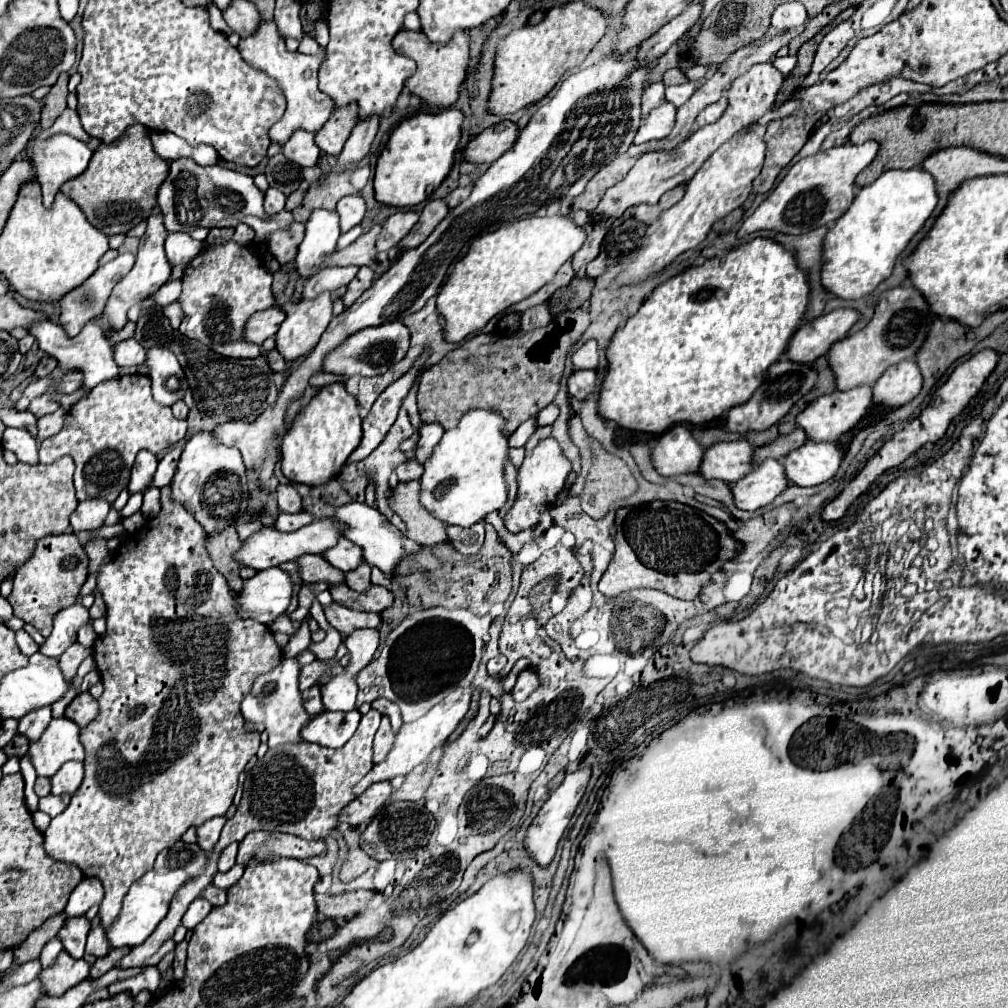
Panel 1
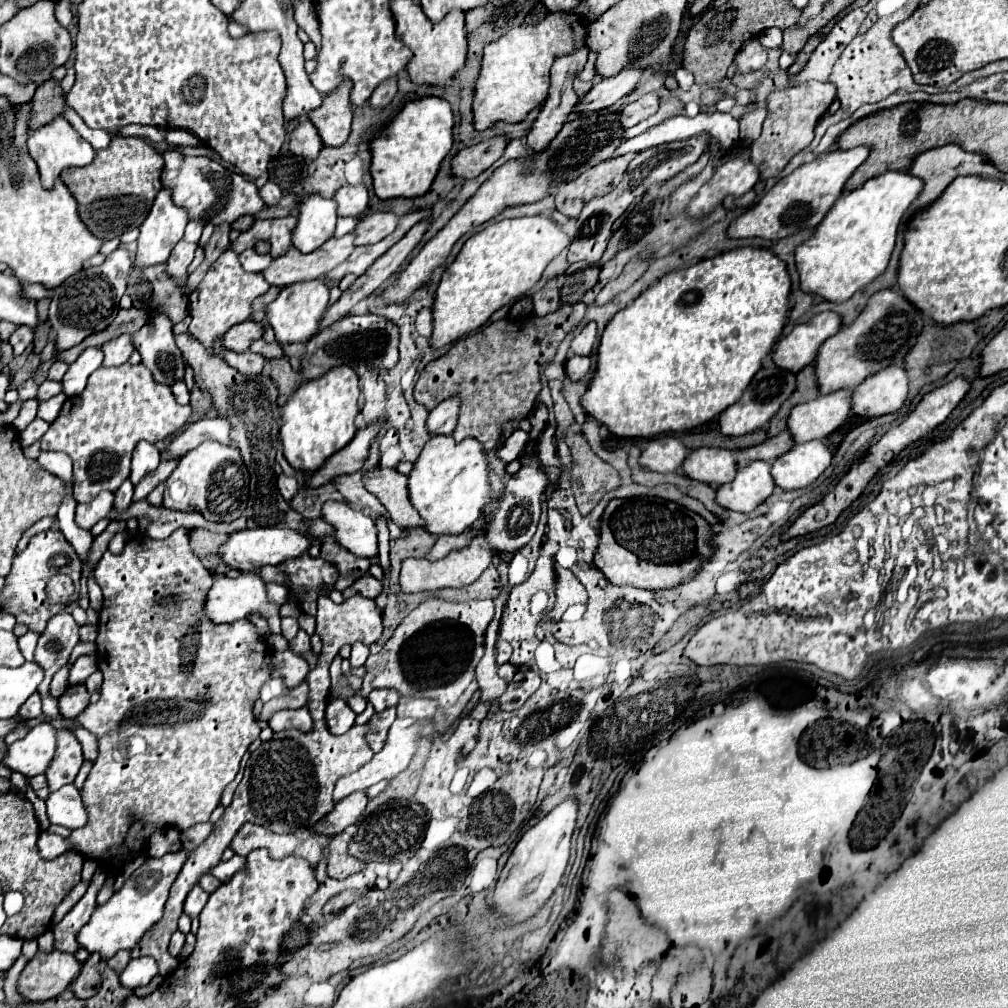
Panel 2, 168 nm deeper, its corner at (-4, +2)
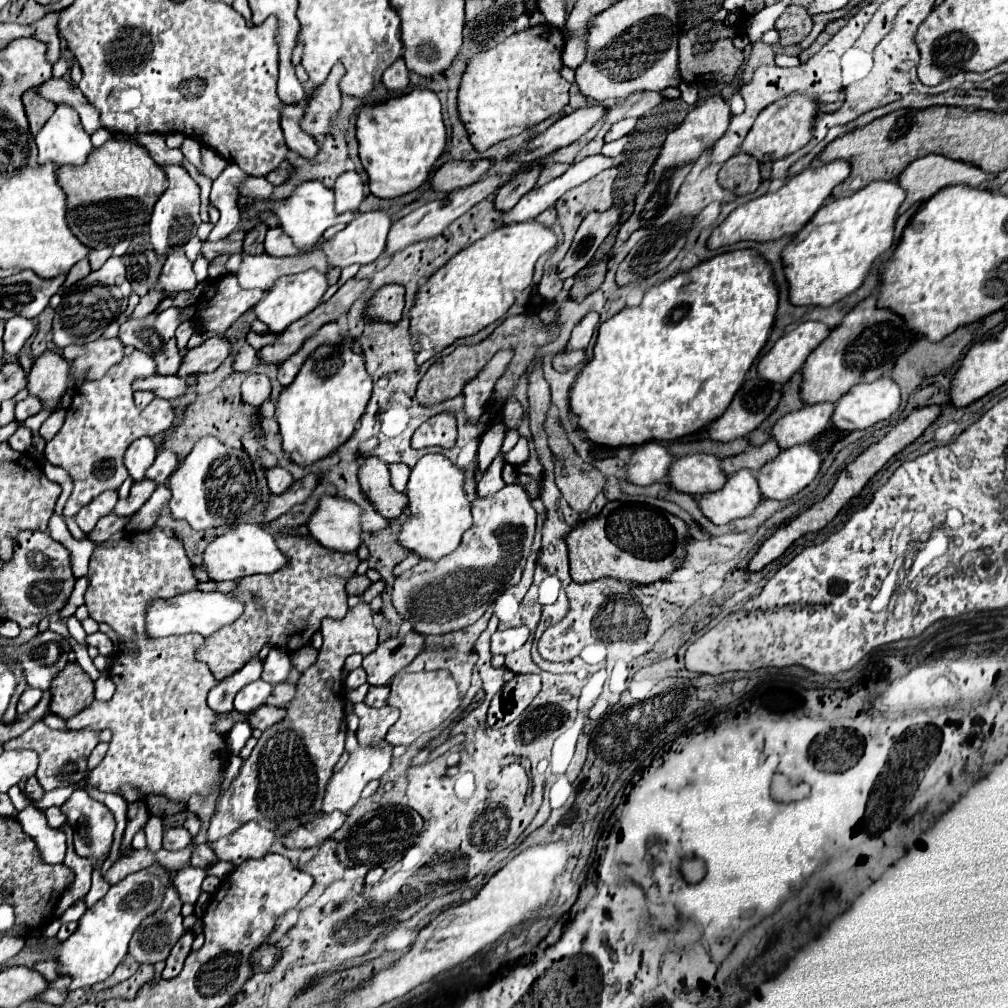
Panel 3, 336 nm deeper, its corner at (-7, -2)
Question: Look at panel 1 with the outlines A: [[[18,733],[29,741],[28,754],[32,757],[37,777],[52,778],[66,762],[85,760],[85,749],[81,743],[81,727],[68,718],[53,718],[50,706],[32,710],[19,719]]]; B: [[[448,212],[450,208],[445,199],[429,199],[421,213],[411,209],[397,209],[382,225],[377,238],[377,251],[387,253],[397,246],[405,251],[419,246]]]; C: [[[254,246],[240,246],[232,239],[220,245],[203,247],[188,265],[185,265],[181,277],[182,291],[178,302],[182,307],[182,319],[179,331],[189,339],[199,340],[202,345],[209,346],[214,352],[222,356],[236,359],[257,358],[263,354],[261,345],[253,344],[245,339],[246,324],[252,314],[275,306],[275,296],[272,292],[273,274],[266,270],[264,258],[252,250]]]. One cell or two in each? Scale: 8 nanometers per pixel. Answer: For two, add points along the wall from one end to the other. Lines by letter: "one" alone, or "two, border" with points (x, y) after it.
A: two, border (53, 718), (39, 738), (36, 741), (29, 742)
B: two, border (419, 213), (418, 222), (398, 245)
C: one

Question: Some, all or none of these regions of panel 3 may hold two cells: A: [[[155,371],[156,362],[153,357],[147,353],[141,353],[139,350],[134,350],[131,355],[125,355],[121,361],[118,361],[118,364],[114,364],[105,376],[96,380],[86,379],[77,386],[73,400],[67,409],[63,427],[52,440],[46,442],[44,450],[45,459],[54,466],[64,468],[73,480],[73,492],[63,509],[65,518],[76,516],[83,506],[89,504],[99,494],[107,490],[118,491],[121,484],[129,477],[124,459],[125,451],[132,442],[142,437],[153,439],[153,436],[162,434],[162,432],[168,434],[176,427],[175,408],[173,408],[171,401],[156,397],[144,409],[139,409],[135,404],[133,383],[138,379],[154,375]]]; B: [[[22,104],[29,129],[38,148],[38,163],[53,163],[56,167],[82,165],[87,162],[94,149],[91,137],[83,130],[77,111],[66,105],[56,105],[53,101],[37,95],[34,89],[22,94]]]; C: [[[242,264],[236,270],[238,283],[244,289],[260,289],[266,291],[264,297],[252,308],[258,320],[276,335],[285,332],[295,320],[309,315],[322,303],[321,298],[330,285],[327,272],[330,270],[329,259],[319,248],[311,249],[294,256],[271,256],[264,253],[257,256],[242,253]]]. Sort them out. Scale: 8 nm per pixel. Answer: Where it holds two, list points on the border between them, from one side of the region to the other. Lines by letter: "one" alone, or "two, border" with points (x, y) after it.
A: one
B: two, border (57, 105), (40, 130), (33, 136)
C: two, border (325, 275), (315, 268), (290, 273), (283, 275), (266, 291)

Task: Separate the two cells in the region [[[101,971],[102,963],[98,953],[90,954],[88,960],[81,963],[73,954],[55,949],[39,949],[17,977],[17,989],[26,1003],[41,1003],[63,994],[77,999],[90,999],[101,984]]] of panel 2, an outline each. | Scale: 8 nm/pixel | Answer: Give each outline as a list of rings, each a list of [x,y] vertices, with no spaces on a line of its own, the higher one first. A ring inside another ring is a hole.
[[[39,949],[17,977],[17,989],[26,1003],[41,1003],[66,994],[82,963],[73,954]]]
[[[98,953],[90,954],[82,963],[78,976],[70,983],[66,994],[77,999],[90,999],[101,984],[102,963]]]

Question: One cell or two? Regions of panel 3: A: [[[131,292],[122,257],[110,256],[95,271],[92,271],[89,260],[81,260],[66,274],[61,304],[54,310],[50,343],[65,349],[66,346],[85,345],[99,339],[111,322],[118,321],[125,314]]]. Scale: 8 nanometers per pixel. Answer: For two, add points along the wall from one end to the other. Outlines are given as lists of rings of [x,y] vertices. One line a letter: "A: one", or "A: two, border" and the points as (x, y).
A: two, border (91, 270), (88, 274), (63, 289)

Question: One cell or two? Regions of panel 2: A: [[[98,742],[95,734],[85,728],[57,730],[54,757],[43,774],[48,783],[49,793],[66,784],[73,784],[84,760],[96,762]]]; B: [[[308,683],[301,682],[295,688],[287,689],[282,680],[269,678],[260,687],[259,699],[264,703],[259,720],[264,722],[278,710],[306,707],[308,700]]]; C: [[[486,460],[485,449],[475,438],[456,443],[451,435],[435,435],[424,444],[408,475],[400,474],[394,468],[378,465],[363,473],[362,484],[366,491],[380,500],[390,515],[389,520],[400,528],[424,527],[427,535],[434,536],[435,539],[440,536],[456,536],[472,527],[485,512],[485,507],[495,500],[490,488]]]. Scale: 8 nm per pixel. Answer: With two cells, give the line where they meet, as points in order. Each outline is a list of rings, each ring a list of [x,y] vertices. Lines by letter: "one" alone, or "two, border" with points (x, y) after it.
A: two, border (72, 730), (81, 746), (82, 756), (85, 759)
B: two, border (289, 689), (285, 694), (270, 698), (264, 703)
C: two, border (408, 475), (406, 490), (409, 501), (421, 517), (423, 526)

